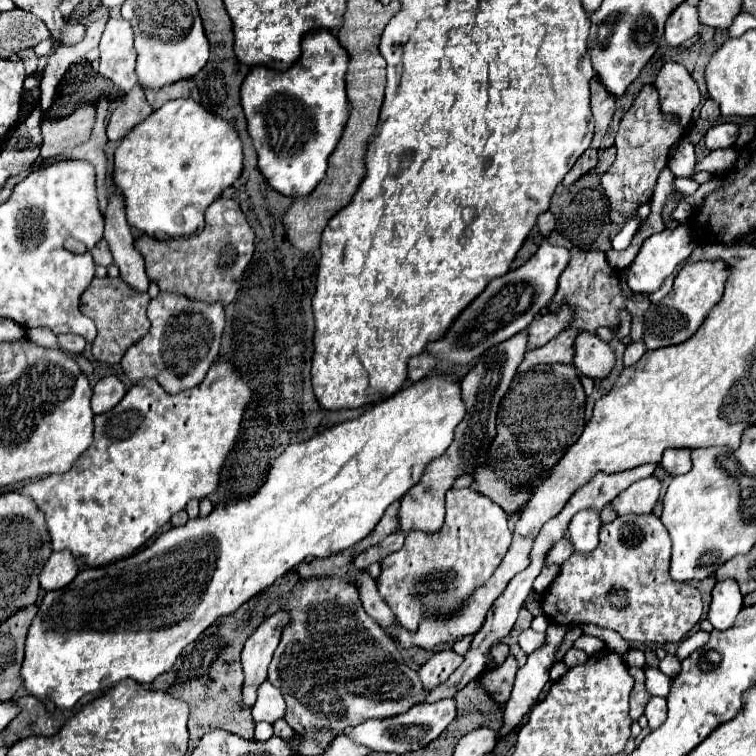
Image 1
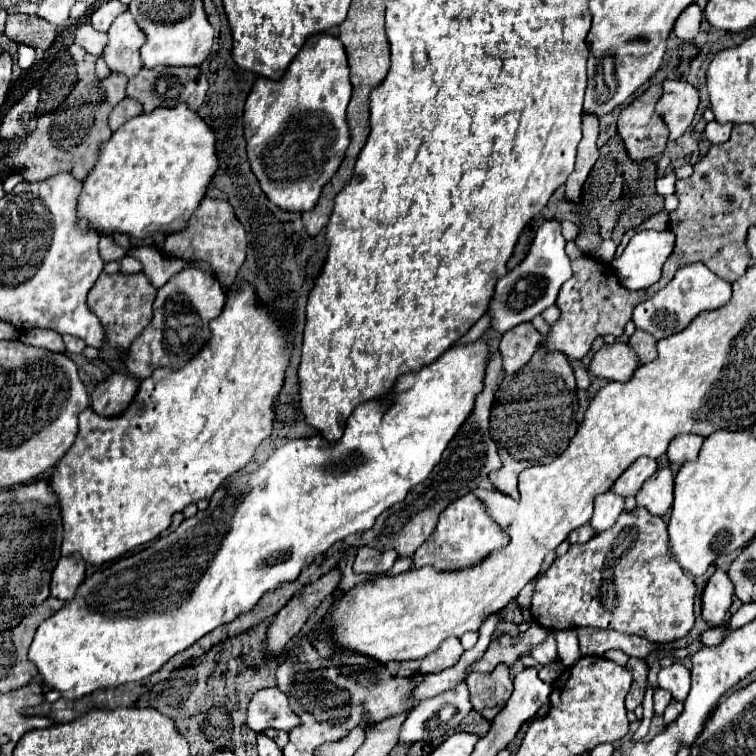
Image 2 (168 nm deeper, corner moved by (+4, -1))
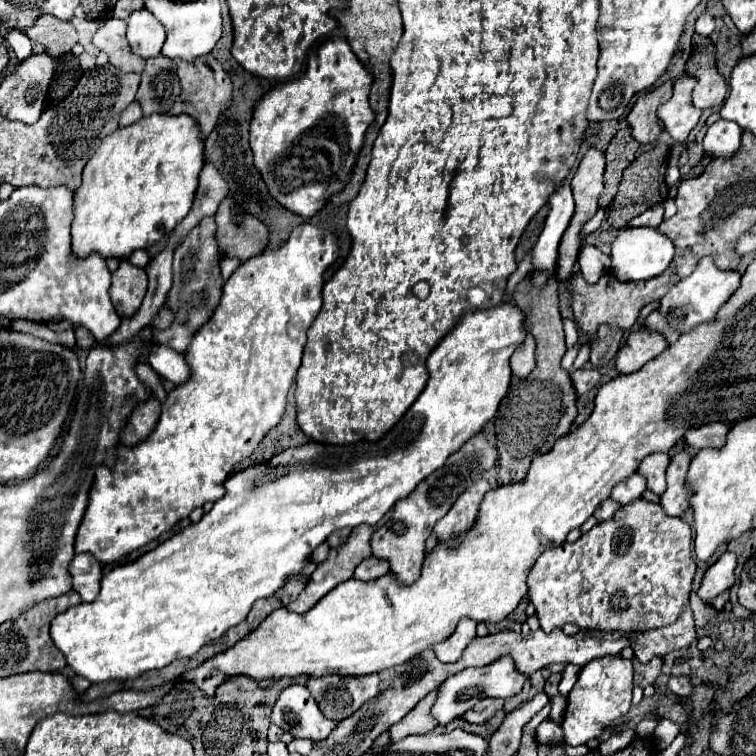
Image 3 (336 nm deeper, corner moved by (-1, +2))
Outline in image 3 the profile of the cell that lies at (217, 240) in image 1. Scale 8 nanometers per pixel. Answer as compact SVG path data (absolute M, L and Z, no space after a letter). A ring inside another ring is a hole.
M226 197L216 215L216 241L224 257L236 257L242 263L262 253L268 243L268 229L250 213L242 213L232 197Z

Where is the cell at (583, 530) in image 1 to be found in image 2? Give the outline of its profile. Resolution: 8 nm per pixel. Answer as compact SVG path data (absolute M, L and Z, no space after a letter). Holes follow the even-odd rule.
M611 490L599 494L595 498L595 512L593 512L593 518L591 518L593 530L603 532L609 526L613 526L617 516L623 512L623 504L625 504L625 498L619 496L619 494L613 494Z

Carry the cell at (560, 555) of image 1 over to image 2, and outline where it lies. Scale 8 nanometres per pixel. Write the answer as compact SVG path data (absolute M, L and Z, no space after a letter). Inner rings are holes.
M583 524L583 526L575 528L575 530L569 534L567 540L569 540L571 544L585 544L591 536L593 536L593 528L591 528L589 524Z

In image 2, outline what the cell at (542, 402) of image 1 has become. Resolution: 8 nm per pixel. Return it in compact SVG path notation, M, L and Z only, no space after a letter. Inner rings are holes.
M539 346L525 368L503 378L495 400L499 404L491 410L491 432L499 432L503 466L497 472L491 472L489 478L499 492L519 498L519 472L535 464L549 464L567 448L569 440L577 432L577 388L569 360L557 350L549 352L545 346Z

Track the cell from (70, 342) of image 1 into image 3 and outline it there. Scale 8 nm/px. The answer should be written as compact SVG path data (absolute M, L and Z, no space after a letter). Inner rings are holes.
M76 327L74 333L76 333L76 345L78 345L80 349L90 349L90 347L96 345L96 343L94 343L94 337L92 337L90 331L86 331L84 327Z

